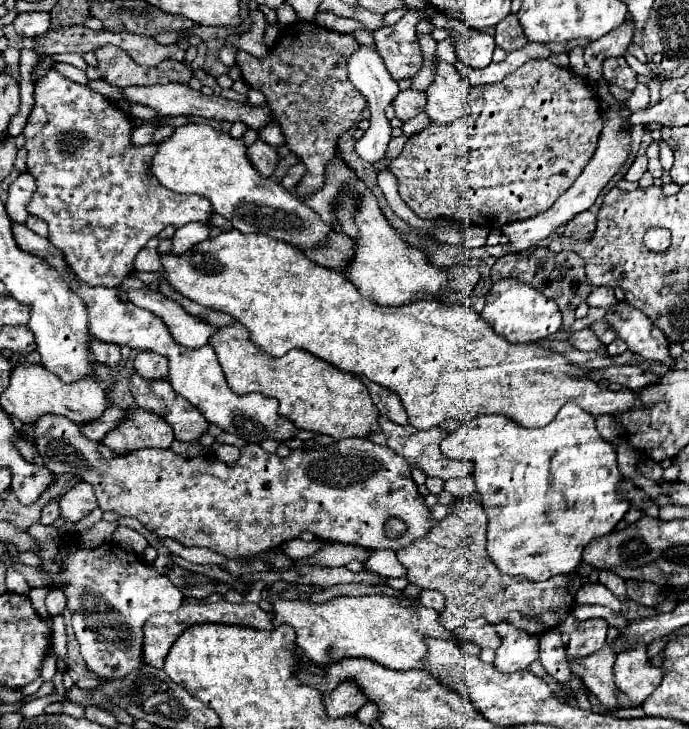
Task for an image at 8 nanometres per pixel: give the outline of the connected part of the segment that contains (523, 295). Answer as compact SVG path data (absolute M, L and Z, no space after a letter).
M497 280L487 296L487 304L481 310L481 318L485 322L489 322L489 326L503 336L509 342L515 344L523 344L523 342L537 342L543 340L551 334L555 334L557 330L561 330L561 312L555 304L555 300L549 300L545 296L541 296L541 292L537 292L535 288L517 282L517 280Z

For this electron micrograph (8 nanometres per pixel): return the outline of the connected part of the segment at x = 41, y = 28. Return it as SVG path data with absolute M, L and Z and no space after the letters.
M23 12L23 14L17 14L13 26L17 34L35 38L49 30L49 14L47 12Z

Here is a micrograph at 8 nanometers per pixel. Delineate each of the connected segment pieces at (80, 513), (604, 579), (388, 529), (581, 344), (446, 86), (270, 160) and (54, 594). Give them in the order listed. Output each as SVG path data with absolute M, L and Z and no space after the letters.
M77 482L61 500L61 516L69 522L77 522L97 508L93 486L87 482Z
M601 570L599 572L599 582L605 584L619 600L627 598L627 594L625 594L625 580L621 576L617 576L617 574L609 572L609 570Z
M395 518L385 520L385 536L387 538L391 538L391 540L401 538L405 534L405 530L407 530L407 526L403 520L395 520Z
M579 330L579 332L573 332L567 340L573 348L577 350L585 350L585 352L591 352L591 350L599 350L599 352L605 352L605 346L595 338L595 334L591 330Z
M439 62L435 66L435 80L425 90L425 112L431 122L449 124L463 116L463 106L469 94L469 80L465 80L453 64Z
M257 140L255 144L251 144L247 148L247 158L251 160L253 168L263 176L263 178L269 178L275 170L275 164L277 164L277 152L273 146L265 144L263 140Z
M51 588L47 598L45 598L45 604L47 604L47 612L49 616L61 616L63 610L65 610L65 596L59 588Z

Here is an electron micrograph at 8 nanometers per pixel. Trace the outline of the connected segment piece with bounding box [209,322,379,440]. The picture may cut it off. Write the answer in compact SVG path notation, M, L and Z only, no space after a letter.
M239 322L217 328L217 332L209 338L209 344L215 348L219 364L225 370L229 388L233 392L259 392L267 398L277 398L281 416L291 418L297 428L329 434L337 440L377 432L379 412L367 388L355 374L341 372L333 368L333 364L299 348L289 350L281 358L273 358L261 352L261 348L249 340L245 326Z

